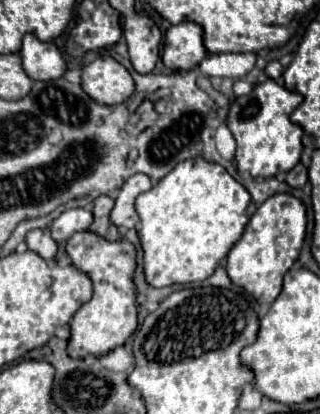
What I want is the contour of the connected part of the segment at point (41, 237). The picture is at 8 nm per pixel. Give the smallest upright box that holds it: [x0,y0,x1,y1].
[27,228,57,260]

